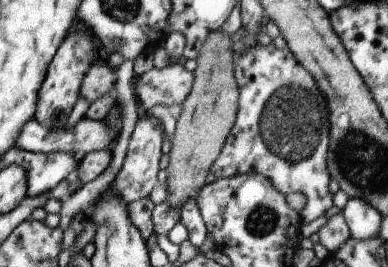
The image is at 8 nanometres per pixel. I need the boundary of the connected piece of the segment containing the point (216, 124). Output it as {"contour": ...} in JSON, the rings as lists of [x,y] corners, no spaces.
{"contour":[[[220,28],[209,31],[199,55],[196,57],[196,66],[192,71],[193,81],[180,108],[180,114],[176,118],[173,137],[170,139],[170,150],[168,152],[168,167],[165,171],[165,185],[168,191],[167,200],[174,208],[180,211],[180,205],[185,200],[195,198],[198,189],[204,184],[203,179],[208,173],[211,162],[219,155],[222,145],[231,131],[236,111],[238,108],[238,87],[234,78],[232,64],[232,43],[229,41],[229,34],[221,32]]]}

